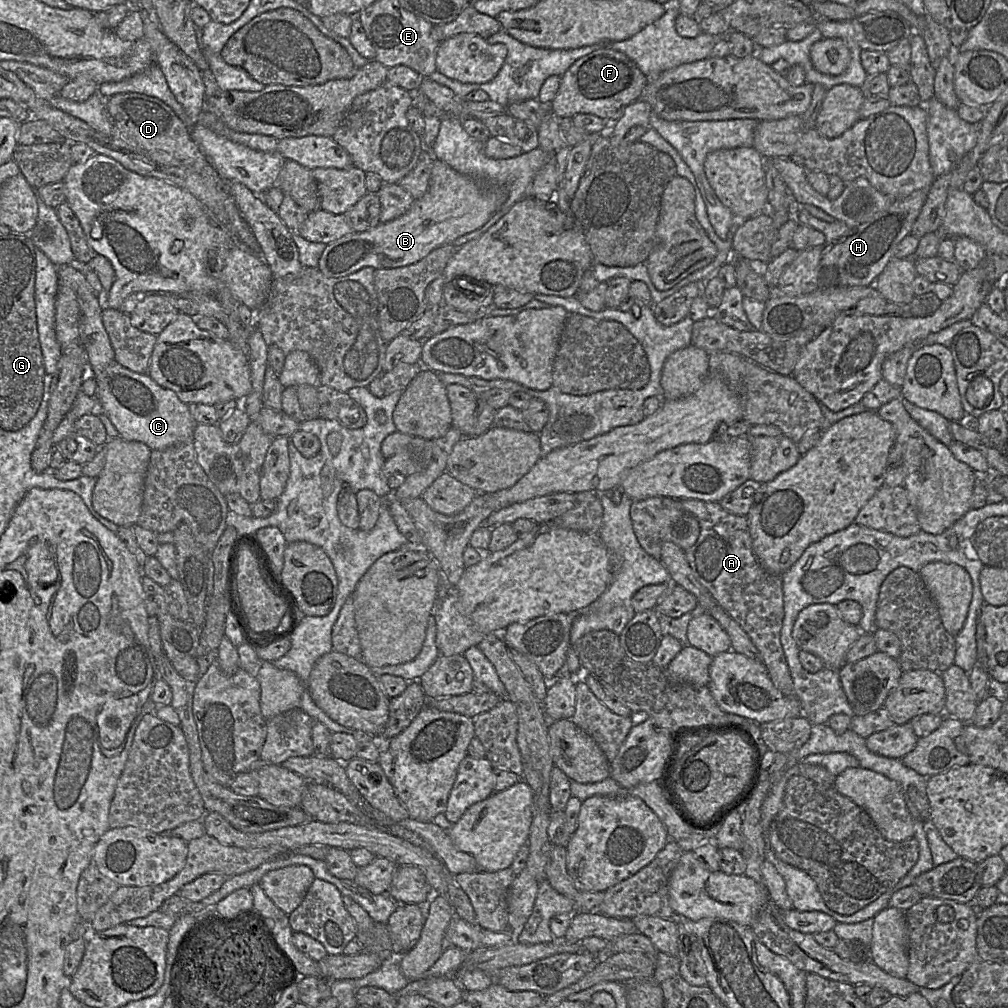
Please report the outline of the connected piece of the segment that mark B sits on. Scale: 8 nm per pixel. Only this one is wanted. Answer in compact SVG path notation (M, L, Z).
M434 160L428 189L400 217L380 223L364 232L354 232L326 245L317 268L327 277L348 276L364 267L398 268L414 264L434 249L452 244L457 238L481 228L500 210L507 199L499 186L484 187L474 178L463 175L441 160Z

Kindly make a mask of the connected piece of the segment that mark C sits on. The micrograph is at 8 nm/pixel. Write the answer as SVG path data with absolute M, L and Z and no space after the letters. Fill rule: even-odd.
M114 361L94 376L97 383L96 398L101 410L109 417L122 439L142 442L151 450L162 450L194 440L198 423L192 417L188 404L183 403L174 391L159 386L148 374L133 372Z

